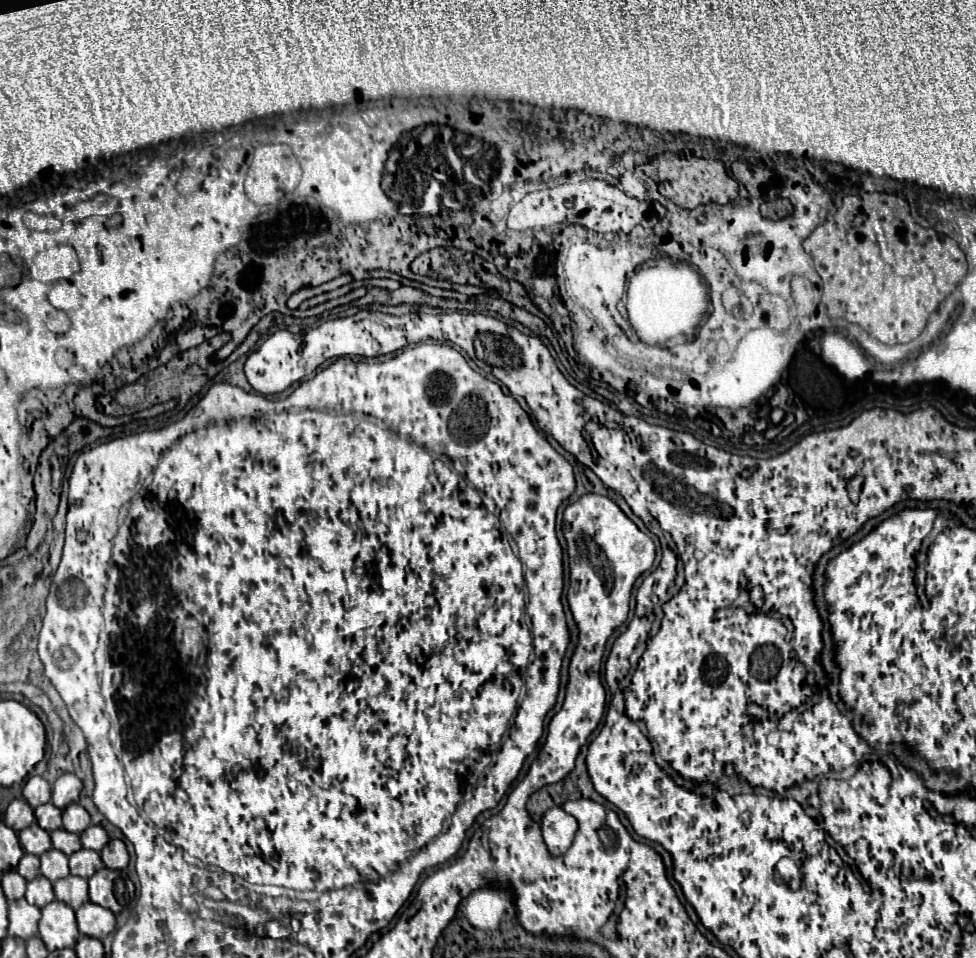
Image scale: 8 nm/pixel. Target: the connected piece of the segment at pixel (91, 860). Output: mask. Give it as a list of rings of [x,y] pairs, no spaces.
[[[82,848],[74,854],[70,854],[68,858],[70,858],[70,874],[80,876],[80,878],[90,878],[96,870],[100,870],[104,866],[100,854],[94,852],[94,850]]]

